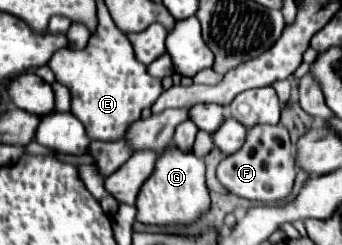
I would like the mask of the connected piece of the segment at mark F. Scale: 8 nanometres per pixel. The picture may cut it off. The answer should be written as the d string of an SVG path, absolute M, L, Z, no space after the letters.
M283 125L247 127L247 137L243 147L233 155L227 155L217 167L217 179L227 191L257 203L277 203L289 197L295 173L297 173L295 147L289 139L289 131Z

